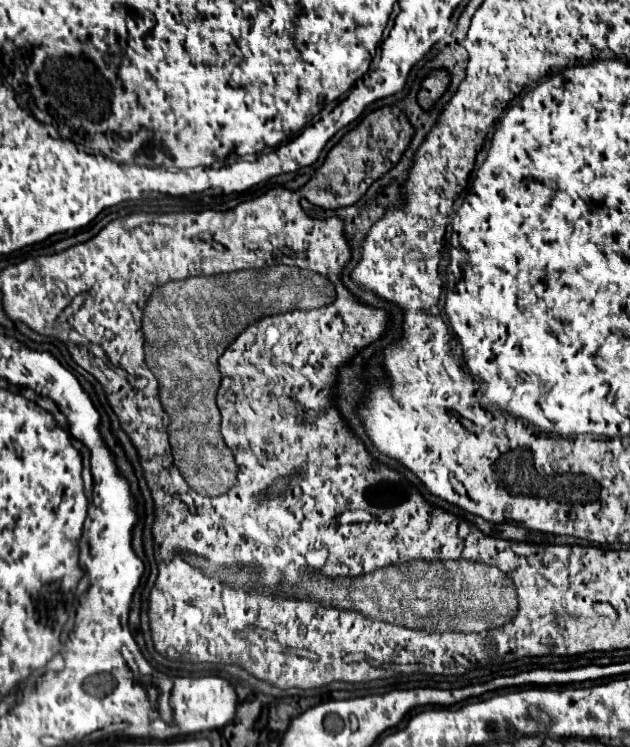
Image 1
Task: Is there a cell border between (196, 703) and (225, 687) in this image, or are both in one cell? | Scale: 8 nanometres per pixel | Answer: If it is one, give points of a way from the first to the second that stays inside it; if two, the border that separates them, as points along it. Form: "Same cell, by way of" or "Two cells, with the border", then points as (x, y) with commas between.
Same cell, by way of (208, 706), (223, 697)

